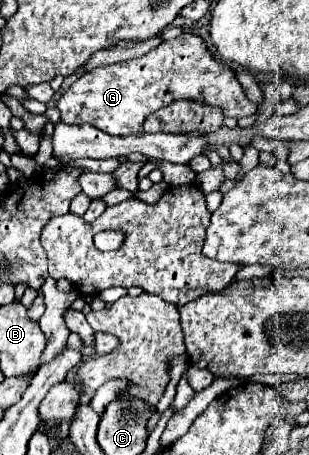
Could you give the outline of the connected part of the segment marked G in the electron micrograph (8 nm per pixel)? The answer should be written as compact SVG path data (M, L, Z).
M192 33L162 41L142 57L96 67L76 79L60 97L58 109L68 125L94 125L108 135L144 135L146 115L168 107L176 99L194 99L224 109L226 117L248 117L256 113L256 105L244 95L242 85L228 65L216 63L206 43Z

